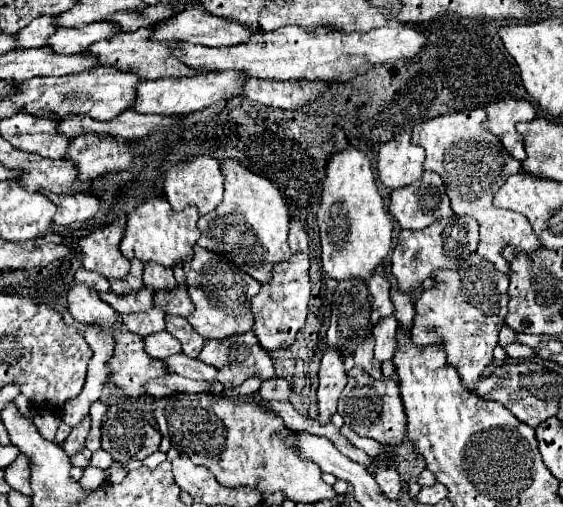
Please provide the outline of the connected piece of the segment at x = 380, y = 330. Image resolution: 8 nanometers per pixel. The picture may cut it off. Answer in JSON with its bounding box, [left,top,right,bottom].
[373,316,397,362]

